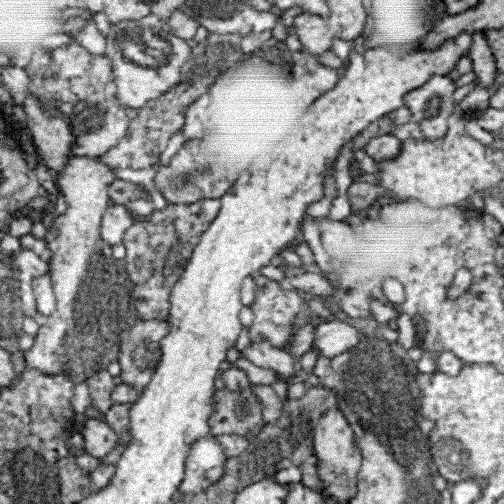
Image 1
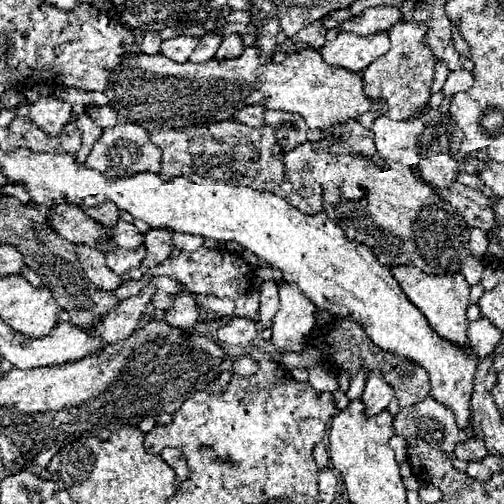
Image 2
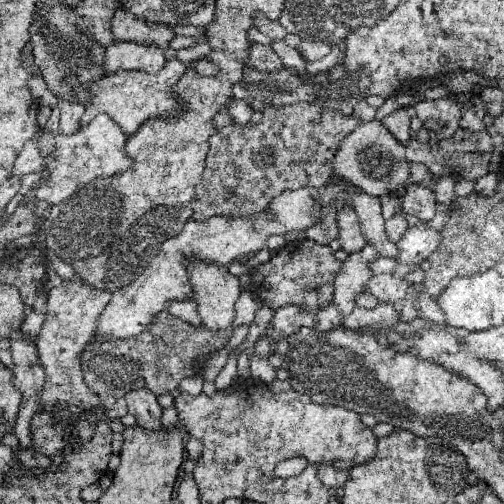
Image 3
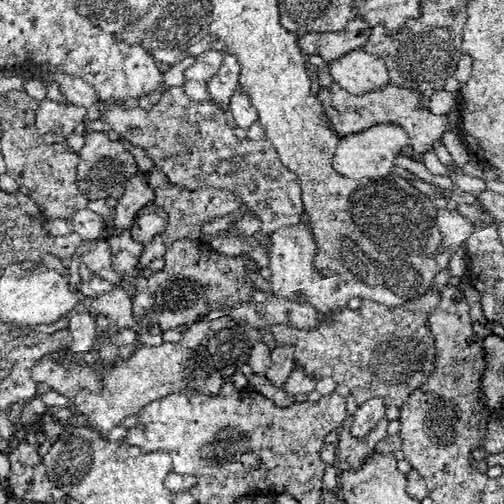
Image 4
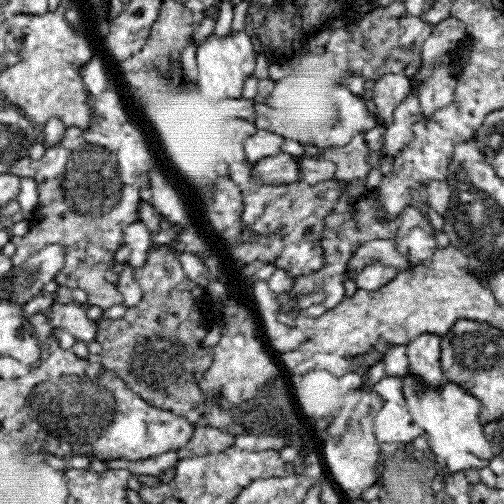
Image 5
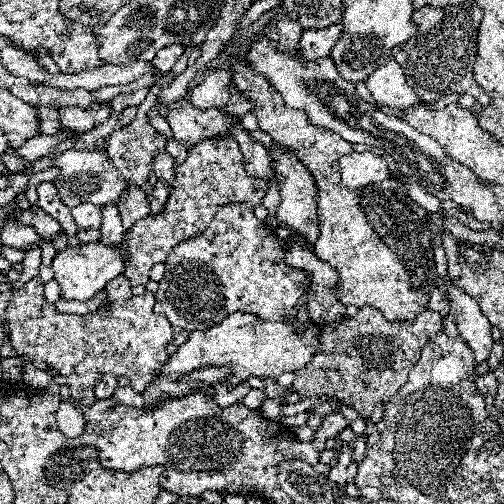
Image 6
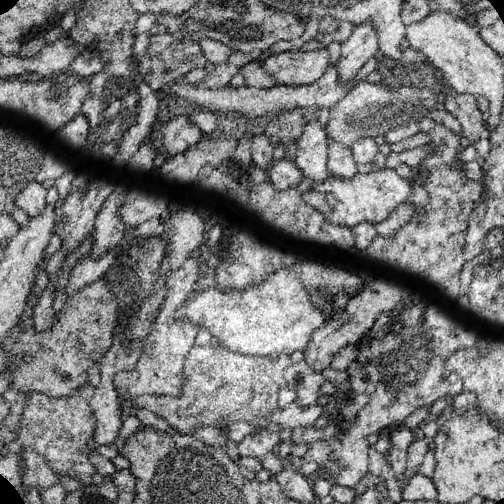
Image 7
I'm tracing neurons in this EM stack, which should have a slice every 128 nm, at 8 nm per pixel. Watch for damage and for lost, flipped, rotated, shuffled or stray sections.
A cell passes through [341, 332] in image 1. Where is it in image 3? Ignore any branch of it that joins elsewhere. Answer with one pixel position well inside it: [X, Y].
[355, 271]

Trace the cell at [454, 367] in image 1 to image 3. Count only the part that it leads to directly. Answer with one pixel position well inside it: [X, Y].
[329, 476]

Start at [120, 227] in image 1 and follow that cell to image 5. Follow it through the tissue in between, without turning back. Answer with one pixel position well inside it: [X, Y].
[372, 276]

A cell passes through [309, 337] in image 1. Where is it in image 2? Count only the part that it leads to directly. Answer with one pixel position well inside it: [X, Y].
[160, 300]

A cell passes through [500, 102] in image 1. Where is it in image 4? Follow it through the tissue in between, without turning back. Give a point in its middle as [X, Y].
[416, 486]

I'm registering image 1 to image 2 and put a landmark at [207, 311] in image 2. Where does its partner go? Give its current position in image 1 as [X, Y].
[310, 314]

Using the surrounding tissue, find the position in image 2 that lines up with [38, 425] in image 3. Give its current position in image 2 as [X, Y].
[479, 423]

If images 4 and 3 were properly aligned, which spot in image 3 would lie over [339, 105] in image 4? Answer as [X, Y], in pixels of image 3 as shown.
[151, 102]

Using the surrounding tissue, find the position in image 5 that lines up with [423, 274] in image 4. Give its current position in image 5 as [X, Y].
[231, 404]

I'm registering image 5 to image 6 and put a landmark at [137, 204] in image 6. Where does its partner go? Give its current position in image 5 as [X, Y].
[293, 144]

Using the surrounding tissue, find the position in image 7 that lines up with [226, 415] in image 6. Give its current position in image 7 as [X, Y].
[368, 357]

